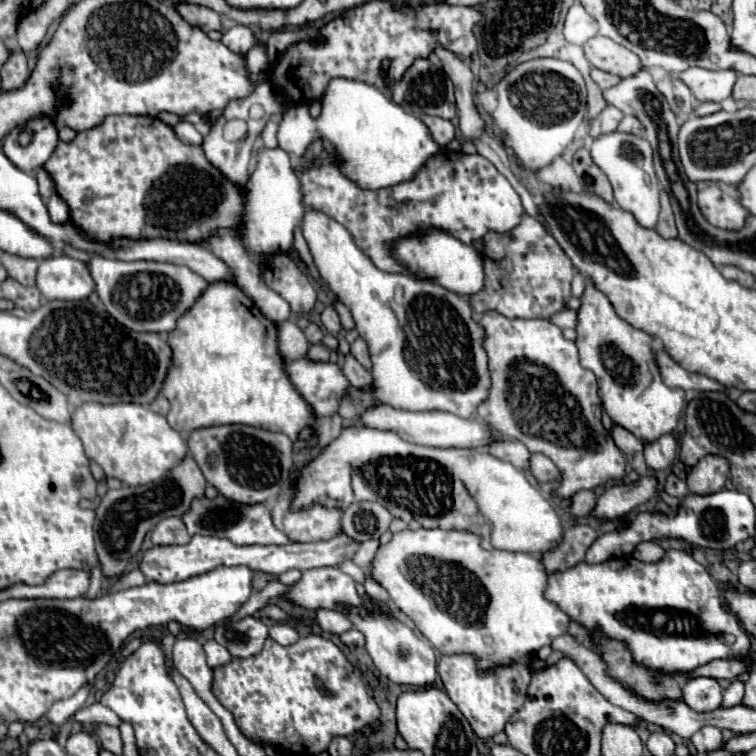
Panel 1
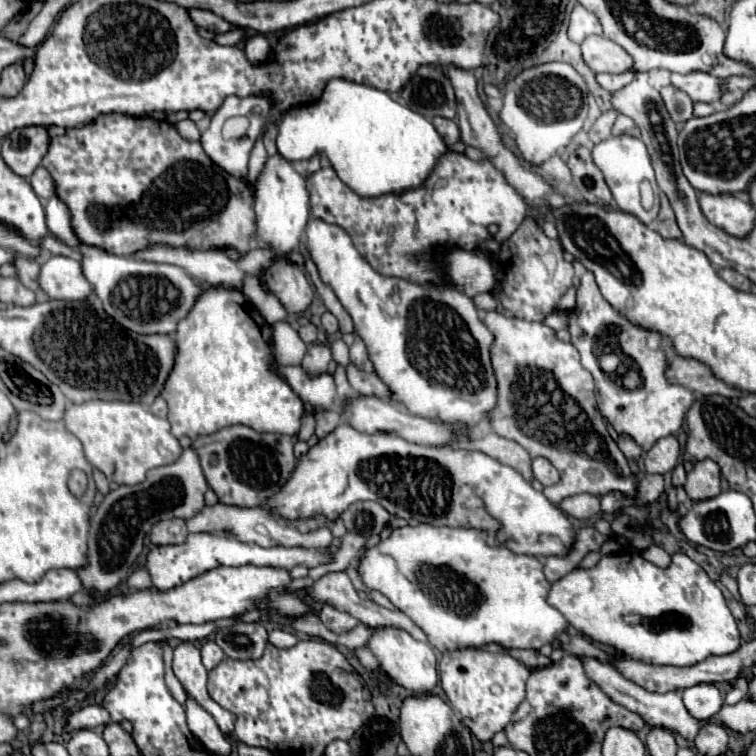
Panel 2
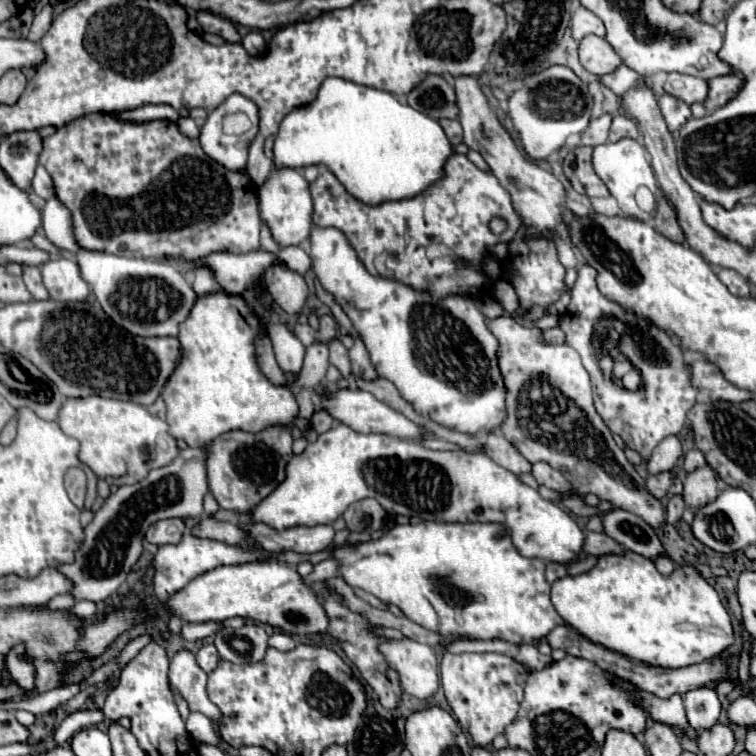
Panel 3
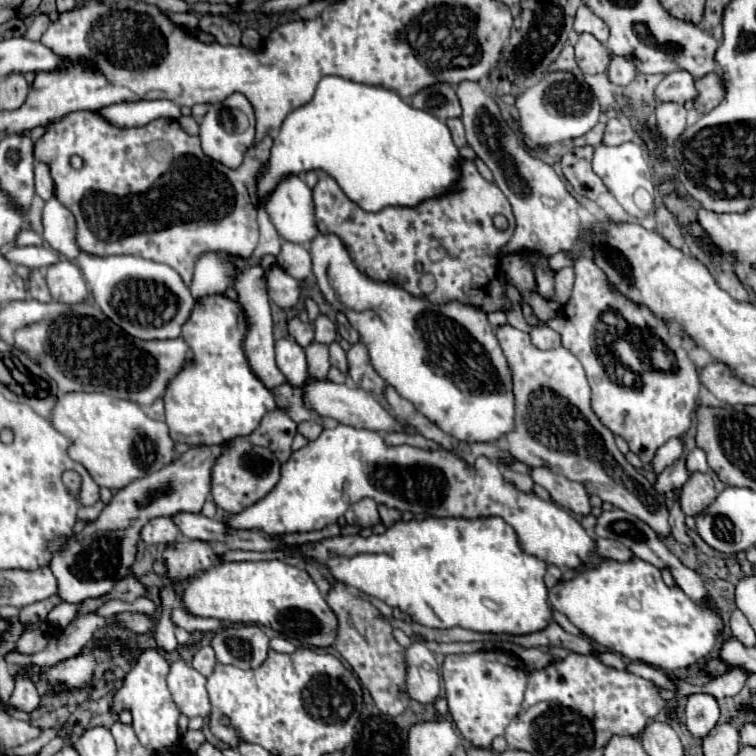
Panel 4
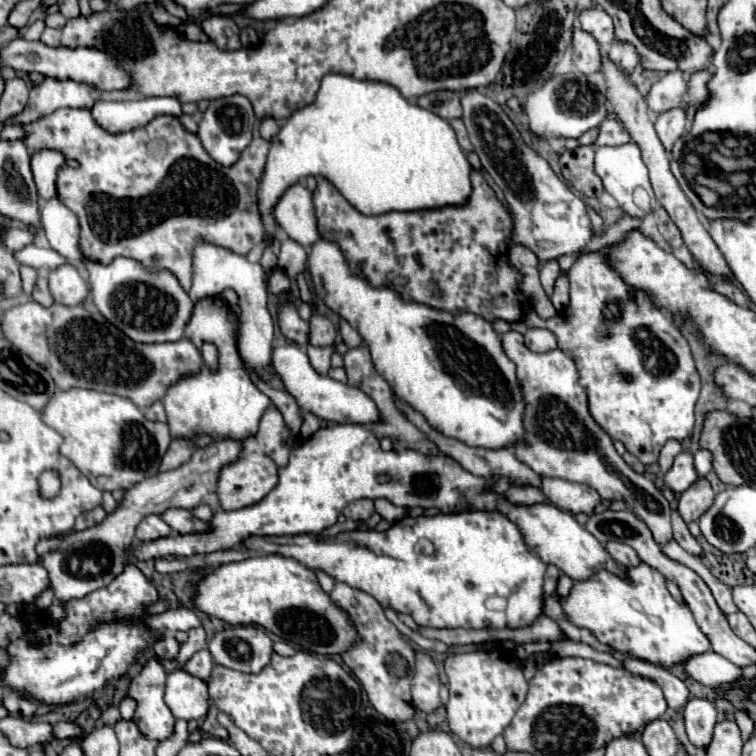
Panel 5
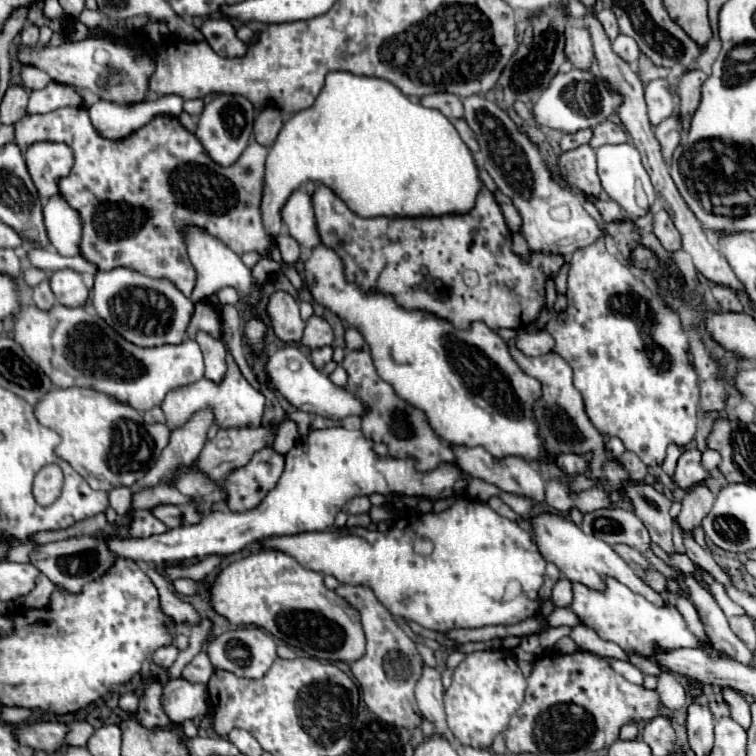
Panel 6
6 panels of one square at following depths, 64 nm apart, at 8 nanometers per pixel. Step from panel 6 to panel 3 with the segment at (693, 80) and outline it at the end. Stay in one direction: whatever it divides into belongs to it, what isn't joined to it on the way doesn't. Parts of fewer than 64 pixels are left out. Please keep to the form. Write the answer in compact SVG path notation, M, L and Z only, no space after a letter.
M740 74L720 76L720 78L710 80L710 96L704 102L704 106L708 108L708 112L724 106L728 100L732 100L740 92L742 86L744 86L744 76L740 76Z

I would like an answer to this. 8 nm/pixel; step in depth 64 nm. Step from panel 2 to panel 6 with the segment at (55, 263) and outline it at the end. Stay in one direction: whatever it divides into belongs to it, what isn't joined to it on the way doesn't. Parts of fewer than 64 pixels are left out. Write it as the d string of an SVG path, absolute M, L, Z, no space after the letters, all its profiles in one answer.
M70 268L56 270L50 276L50 288L56 296L56 302L62 306L82 306L88 300L88 288L82 280L82 274Z

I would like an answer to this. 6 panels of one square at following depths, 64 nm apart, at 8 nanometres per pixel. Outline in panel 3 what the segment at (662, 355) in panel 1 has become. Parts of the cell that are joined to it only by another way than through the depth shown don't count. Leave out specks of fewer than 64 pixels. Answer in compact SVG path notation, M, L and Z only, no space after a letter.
M694 360L694 362L688 362L686 366L692 372L692 386L698 390L708 390L714 400L726 400L732 404L740 404L742 400L750 400L752 396L748 390L740 390L738 386L730 384L722 376L722 372L706 360Z

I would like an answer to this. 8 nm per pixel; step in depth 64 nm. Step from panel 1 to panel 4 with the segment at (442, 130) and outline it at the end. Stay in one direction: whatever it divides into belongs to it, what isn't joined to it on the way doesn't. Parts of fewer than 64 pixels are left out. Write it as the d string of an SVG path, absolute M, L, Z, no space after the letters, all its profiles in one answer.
M454 118L454 120L446 120L446 126L450 128L450 132L452 132L452 140L454 140L454 144L460 148L460 146L466 146L466 138L464 138L464 126L462 126L462 122L458 120L458 118Z

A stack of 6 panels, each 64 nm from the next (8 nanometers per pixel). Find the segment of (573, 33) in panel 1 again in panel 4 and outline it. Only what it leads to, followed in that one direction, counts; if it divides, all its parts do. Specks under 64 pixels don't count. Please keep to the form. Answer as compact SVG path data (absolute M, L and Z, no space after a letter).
M580 6L578 12L576 12L576 16L574 16L574 30L578 34L590 32L598 40L602 40L602 44L606 44L606 40L608 40L608 28L606 28L606 24L602 24L602 18L594 16L594 12L590 12L586 6Z

